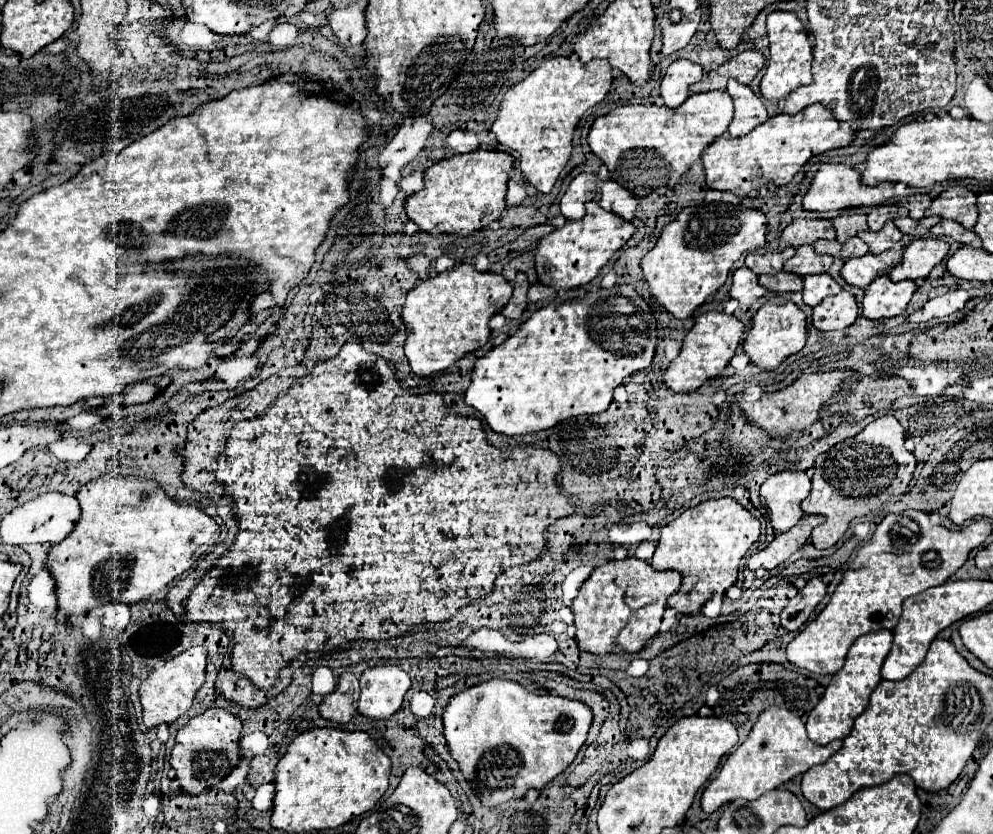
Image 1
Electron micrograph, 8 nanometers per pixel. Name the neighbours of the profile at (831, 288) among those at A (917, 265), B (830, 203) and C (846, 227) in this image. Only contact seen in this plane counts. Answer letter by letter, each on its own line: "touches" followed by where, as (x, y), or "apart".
A: apart
B: apart
C: apart

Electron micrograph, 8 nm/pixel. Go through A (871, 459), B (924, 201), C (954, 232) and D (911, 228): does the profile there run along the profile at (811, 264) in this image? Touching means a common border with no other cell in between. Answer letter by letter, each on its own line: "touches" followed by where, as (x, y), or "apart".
A: apart
B: apart
C: apart
D: apart

